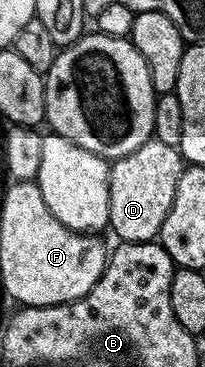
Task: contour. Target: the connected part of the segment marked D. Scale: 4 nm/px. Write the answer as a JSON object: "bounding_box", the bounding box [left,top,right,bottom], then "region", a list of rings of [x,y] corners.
{"bounding_box":[109,139,183,241],"region":[[[151,139],[131,155],[123,155],[109,166],[109,224],[121,241],[152,241],[160,234],[163,219],[175,203],[175,187],[183,168],[181,150],[176,145]]]}

